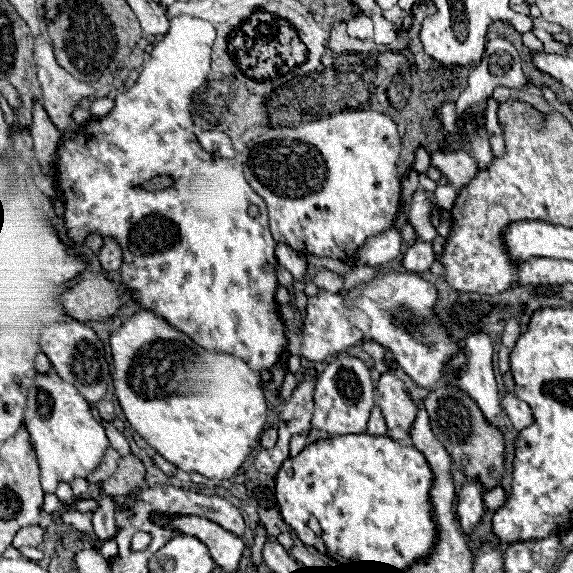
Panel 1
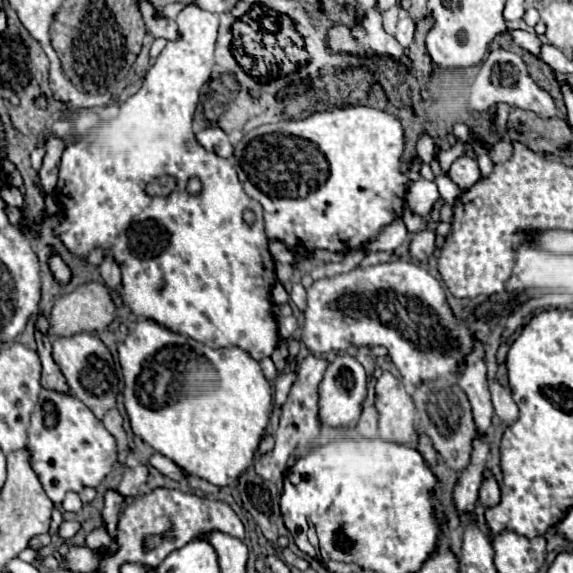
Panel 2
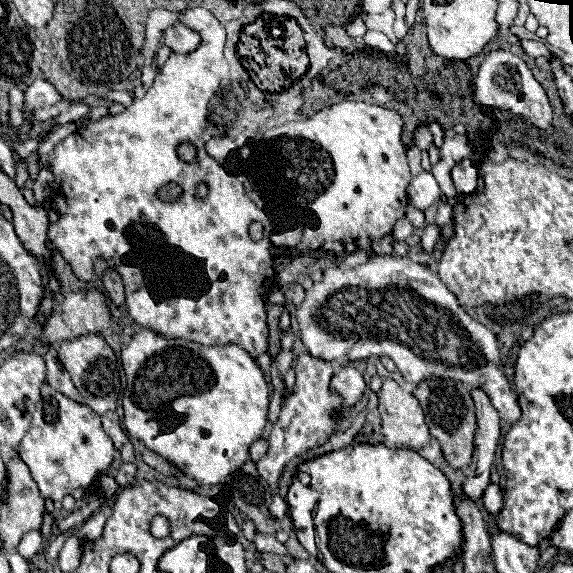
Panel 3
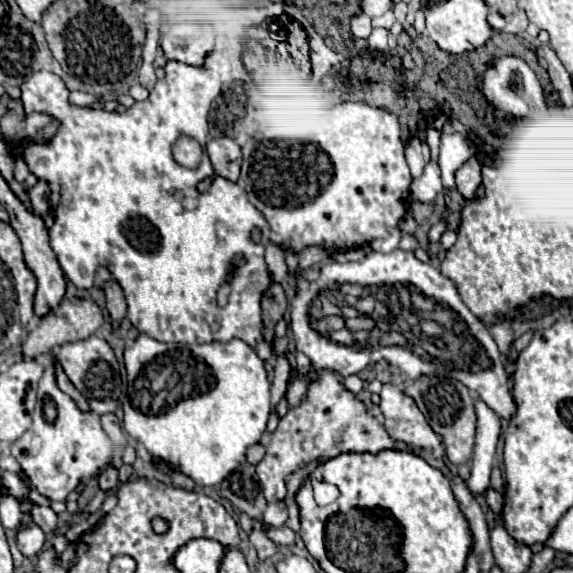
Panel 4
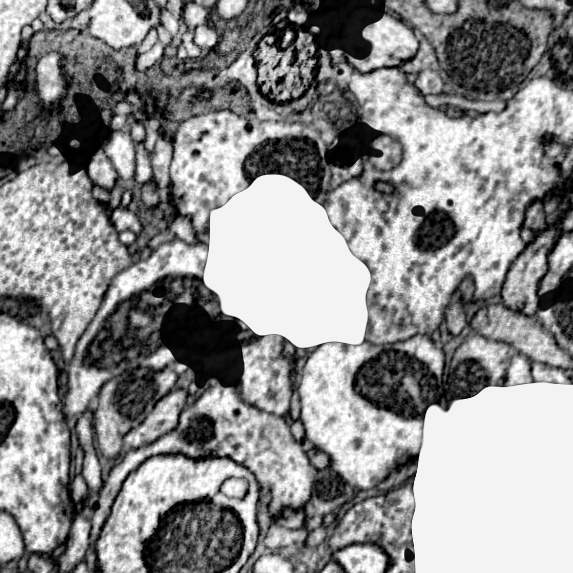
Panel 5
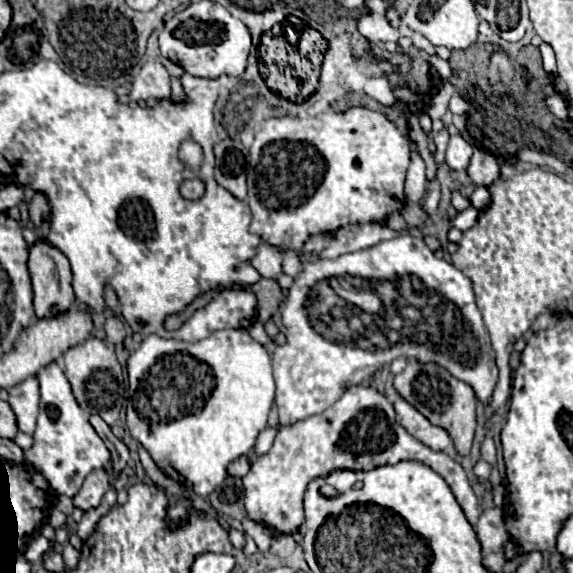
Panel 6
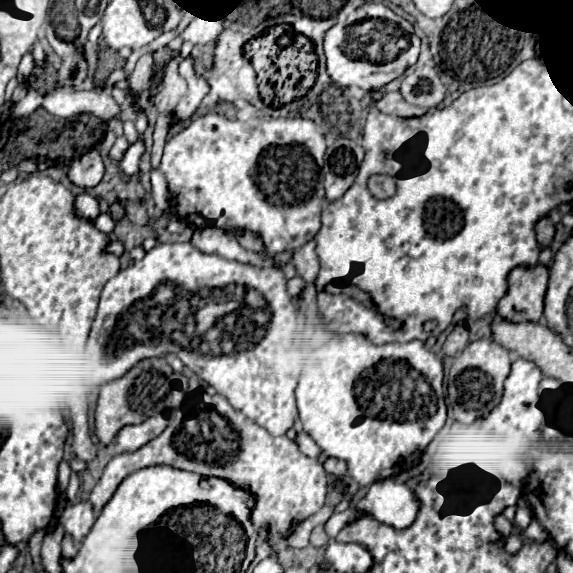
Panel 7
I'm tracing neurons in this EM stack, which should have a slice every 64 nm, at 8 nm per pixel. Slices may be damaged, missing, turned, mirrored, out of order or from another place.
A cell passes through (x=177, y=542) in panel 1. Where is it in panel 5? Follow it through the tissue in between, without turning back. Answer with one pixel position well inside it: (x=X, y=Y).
(x=364, y=565)

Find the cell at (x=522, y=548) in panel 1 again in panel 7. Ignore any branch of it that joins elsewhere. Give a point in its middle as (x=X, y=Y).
(x=77, y=521)

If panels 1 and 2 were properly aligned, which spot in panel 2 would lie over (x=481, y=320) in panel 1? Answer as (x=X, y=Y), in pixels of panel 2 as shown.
(x=476, y=317)

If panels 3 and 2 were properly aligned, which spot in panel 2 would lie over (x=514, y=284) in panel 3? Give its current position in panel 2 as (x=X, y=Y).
(x=515, y=283)

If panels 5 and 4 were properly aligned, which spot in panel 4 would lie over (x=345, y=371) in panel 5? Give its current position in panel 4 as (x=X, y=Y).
(x=226, y=372)

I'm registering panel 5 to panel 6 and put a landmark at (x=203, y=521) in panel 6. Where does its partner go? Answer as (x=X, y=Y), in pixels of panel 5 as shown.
(x=363, y=513)

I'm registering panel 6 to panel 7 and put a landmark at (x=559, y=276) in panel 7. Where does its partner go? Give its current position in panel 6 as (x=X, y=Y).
(x=17, y=269)

